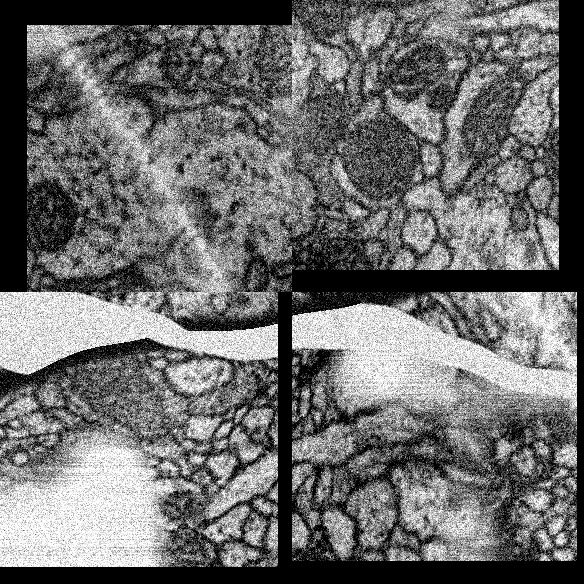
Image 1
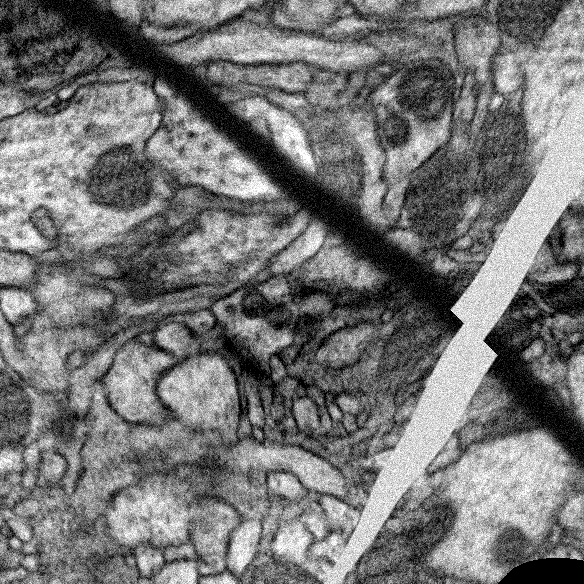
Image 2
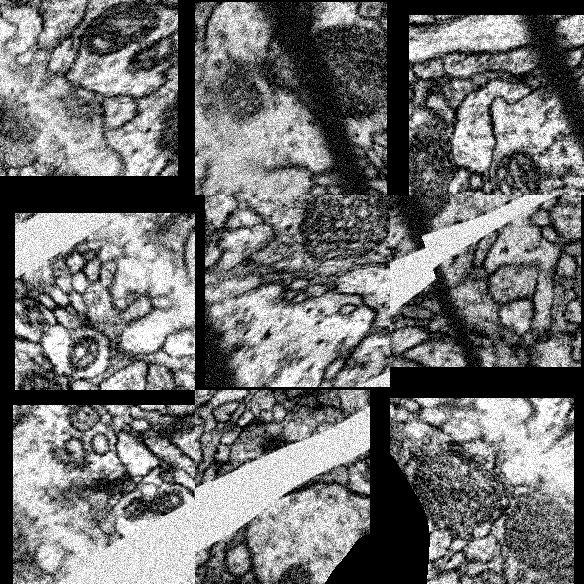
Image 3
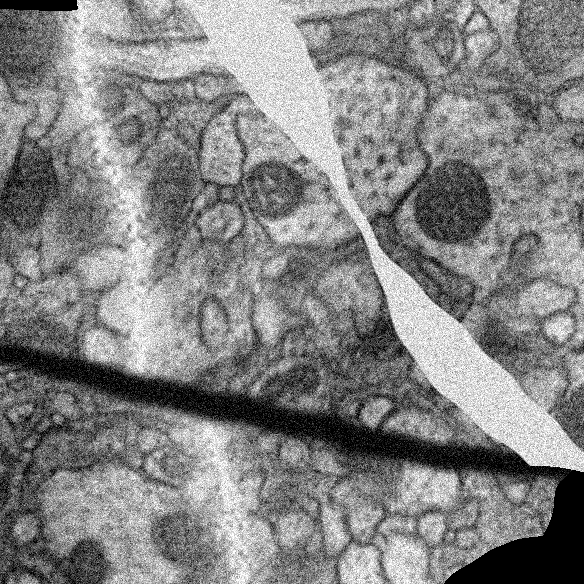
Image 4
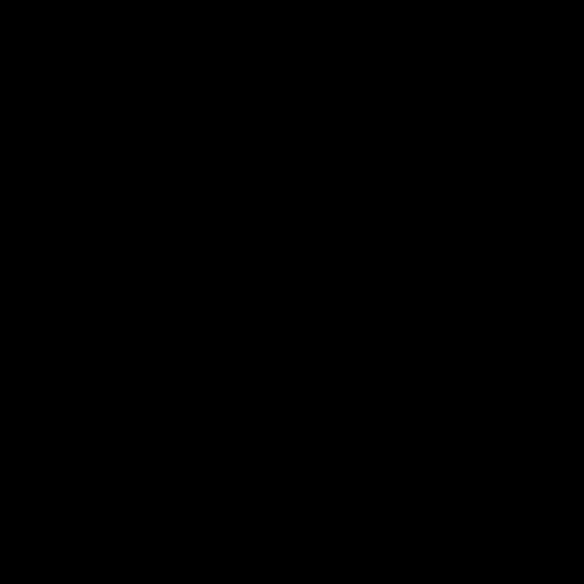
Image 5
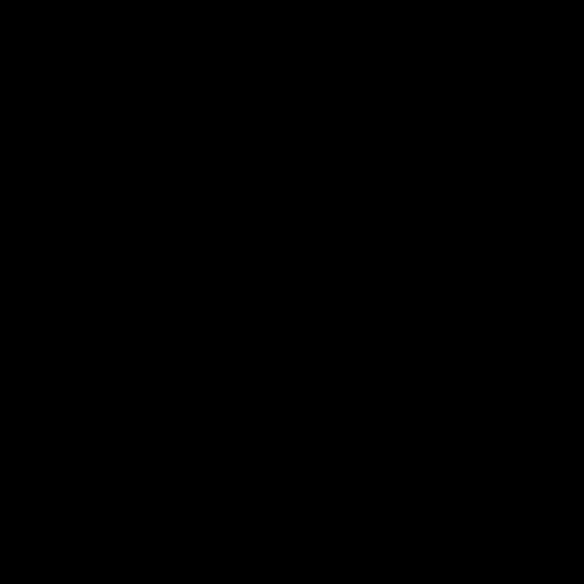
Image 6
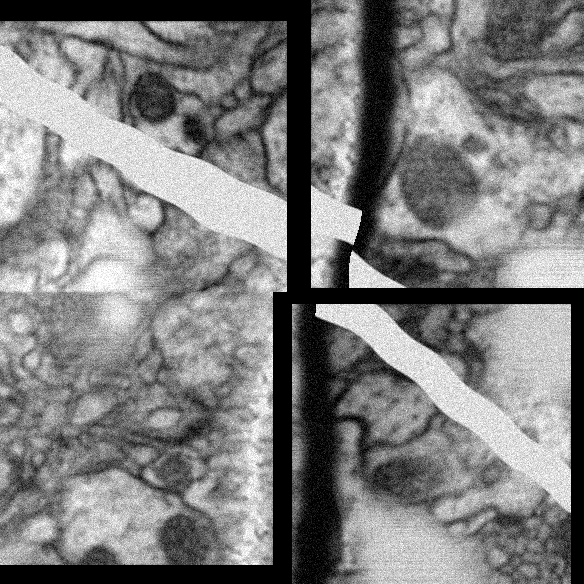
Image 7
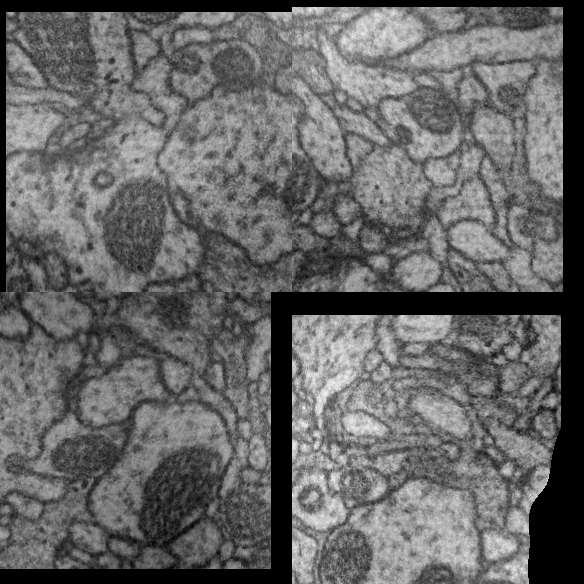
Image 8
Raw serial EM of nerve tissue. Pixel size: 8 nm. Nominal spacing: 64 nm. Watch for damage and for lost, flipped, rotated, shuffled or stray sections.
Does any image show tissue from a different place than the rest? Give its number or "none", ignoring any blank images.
none

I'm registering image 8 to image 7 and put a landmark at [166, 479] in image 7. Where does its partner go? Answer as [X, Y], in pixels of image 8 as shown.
[365, 492]

